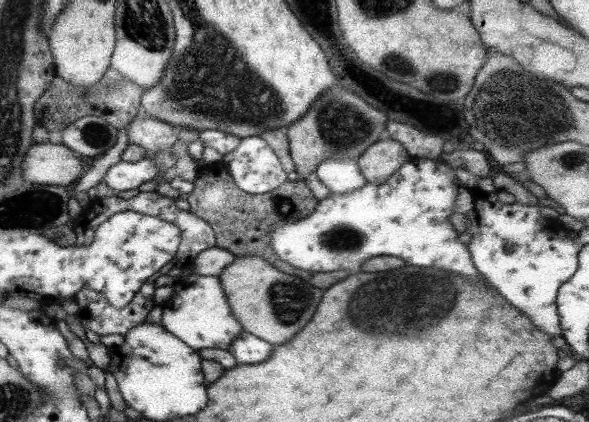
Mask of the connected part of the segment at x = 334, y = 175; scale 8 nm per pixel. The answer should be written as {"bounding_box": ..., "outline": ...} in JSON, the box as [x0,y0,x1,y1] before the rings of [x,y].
{"bounding_box":[314,160,366,194],"outline":[[[324,160],[314,170],[317,180],[333,194],[361,188],[366,181],[359,171],[355,160]]]}

